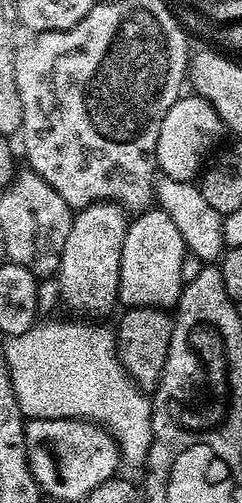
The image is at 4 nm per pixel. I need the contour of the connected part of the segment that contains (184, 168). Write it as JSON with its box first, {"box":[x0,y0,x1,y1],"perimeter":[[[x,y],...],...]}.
{"box":[154,94,224,181],"perimeter":[[[185,94],[177,98],[163,118],[159,140],[156,142],[154,161],[160,173],[173,181],[194,181],[204,167],[203,160],[207,151],[214,146],[219,134],[223,131],[224,122],[212,103],[194,94]]]}

